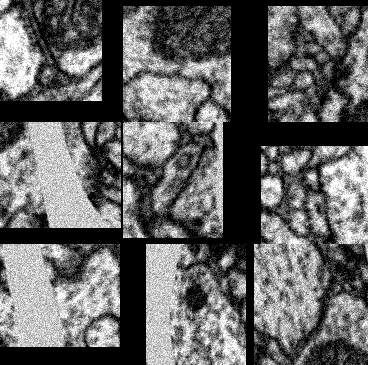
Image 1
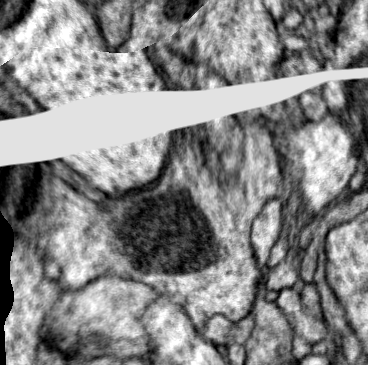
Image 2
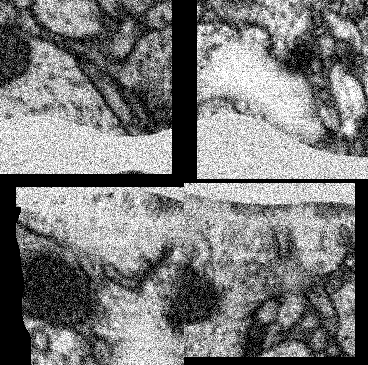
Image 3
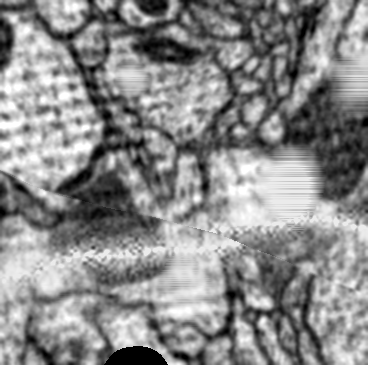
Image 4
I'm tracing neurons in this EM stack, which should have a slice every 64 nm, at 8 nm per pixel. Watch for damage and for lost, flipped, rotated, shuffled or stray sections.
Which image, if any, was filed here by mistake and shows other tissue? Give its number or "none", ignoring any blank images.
none

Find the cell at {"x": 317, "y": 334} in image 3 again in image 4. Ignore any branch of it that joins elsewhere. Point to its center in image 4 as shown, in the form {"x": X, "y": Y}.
{"x": 288, "y": 338}

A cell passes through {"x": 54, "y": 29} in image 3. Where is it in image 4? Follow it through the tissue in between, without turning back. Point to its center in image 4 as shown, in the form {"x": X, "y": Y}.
{"x": 65, "y": 9}

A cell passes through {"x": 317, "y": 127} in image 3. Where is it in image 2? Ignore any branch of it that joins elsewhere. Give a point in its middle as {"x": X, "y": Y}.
{"x": 313, "y": 106}

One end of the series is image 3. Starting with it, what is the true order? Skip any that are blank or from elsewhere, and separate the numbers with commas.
3, 1, 2, 4

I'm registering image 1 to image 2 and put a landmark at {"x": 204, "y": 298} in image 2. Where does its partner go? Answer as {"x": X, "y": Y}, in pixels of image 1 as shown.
{"x": 2, "y": 189}

